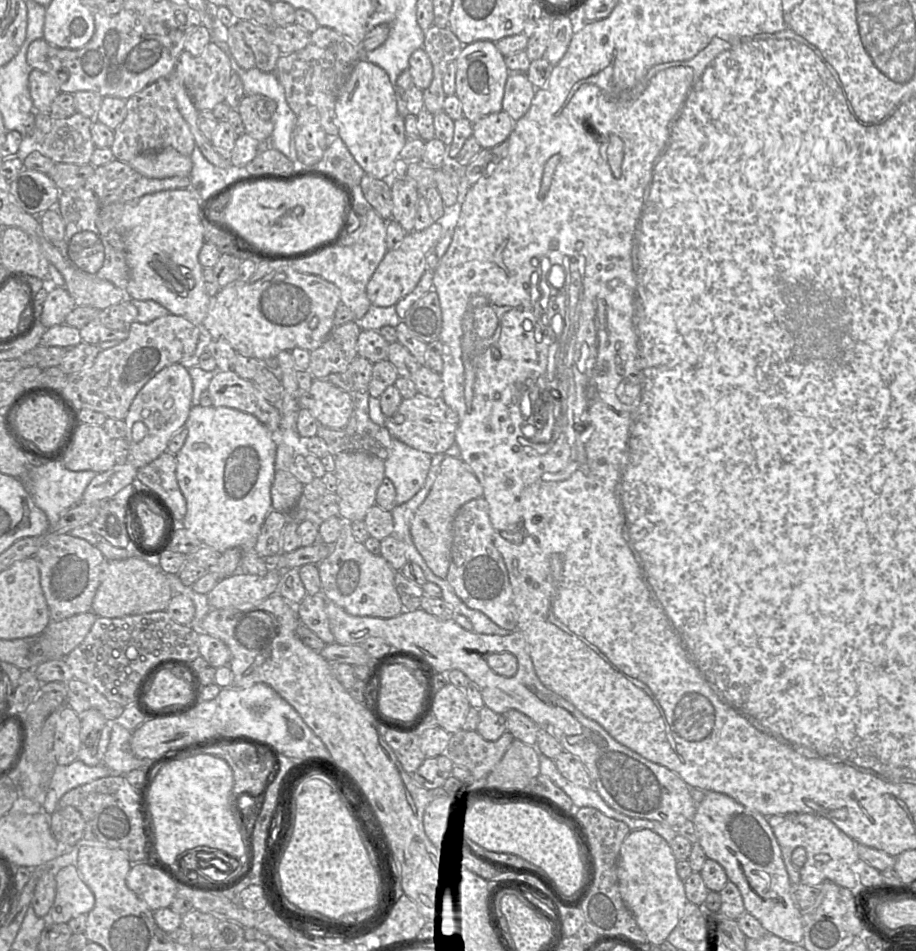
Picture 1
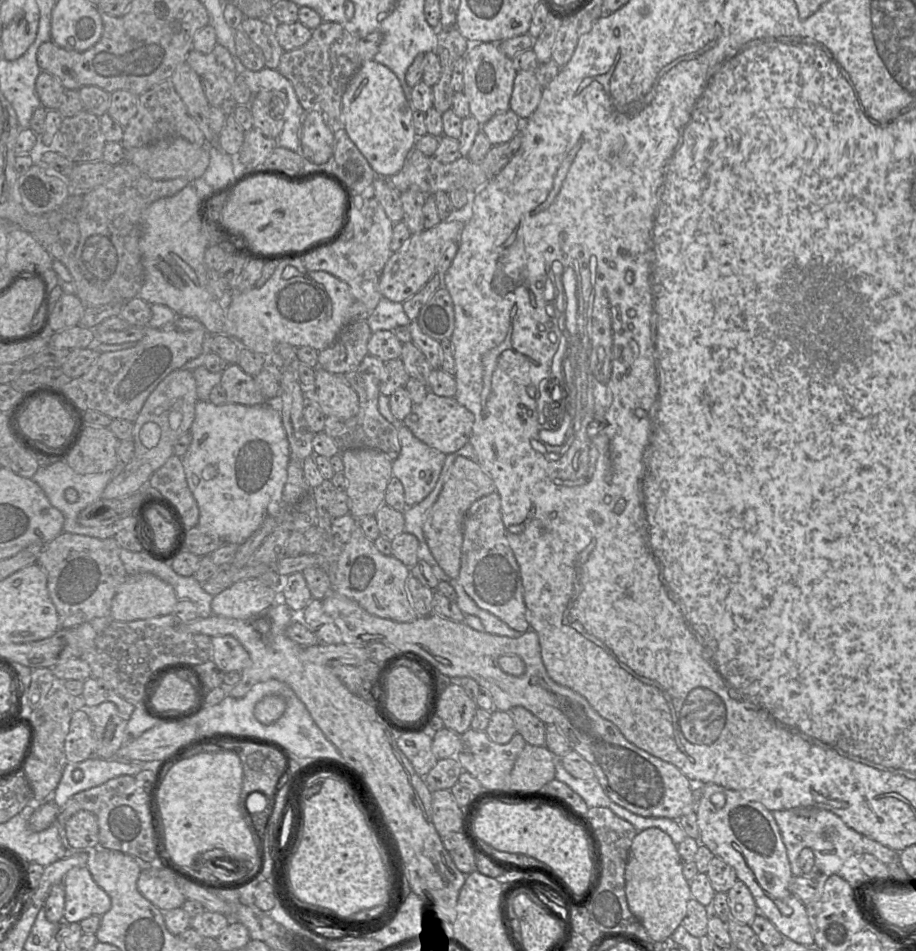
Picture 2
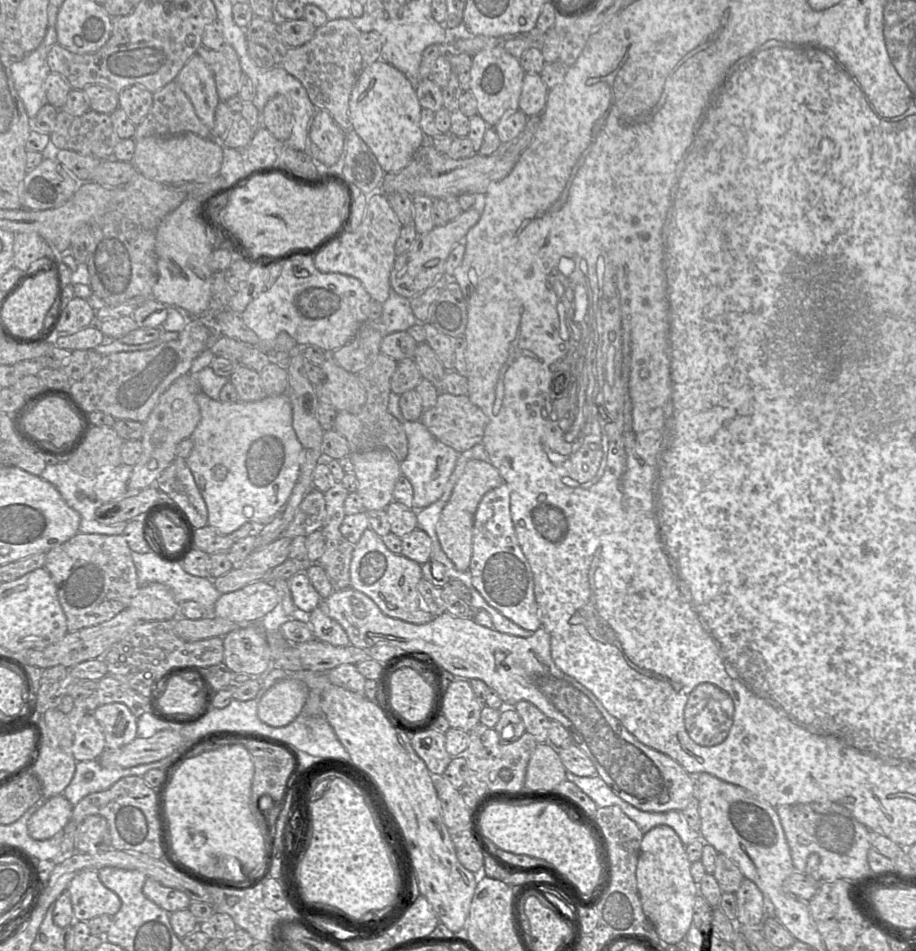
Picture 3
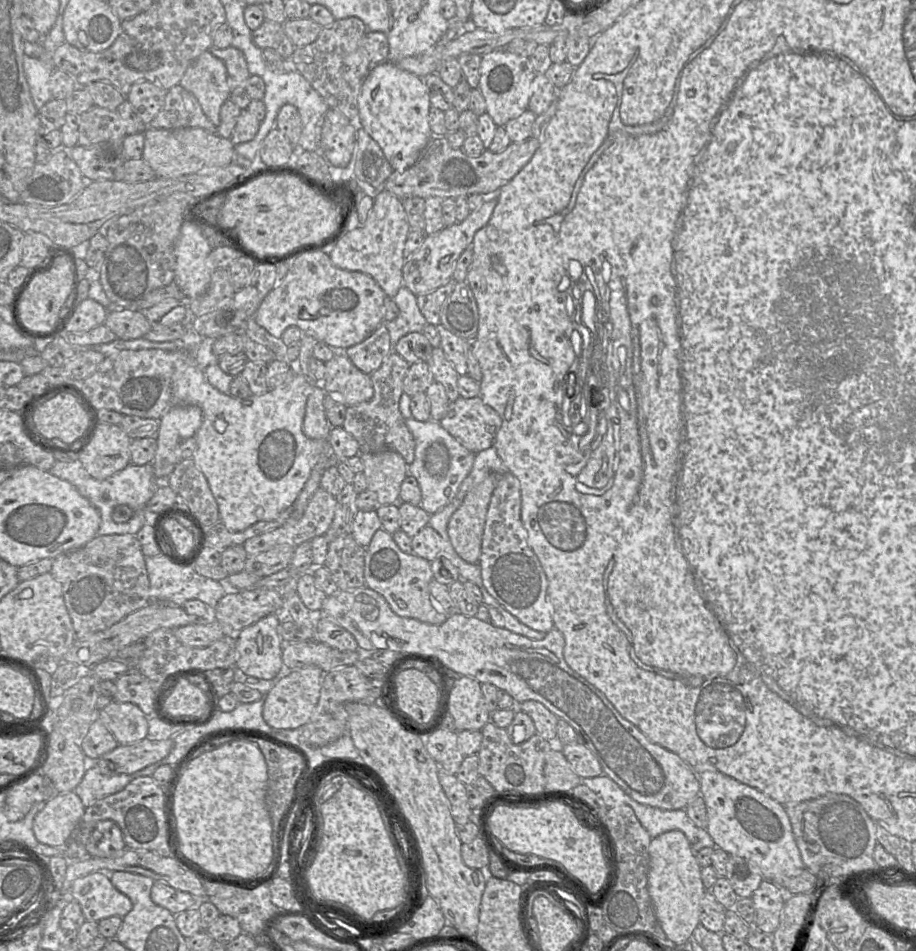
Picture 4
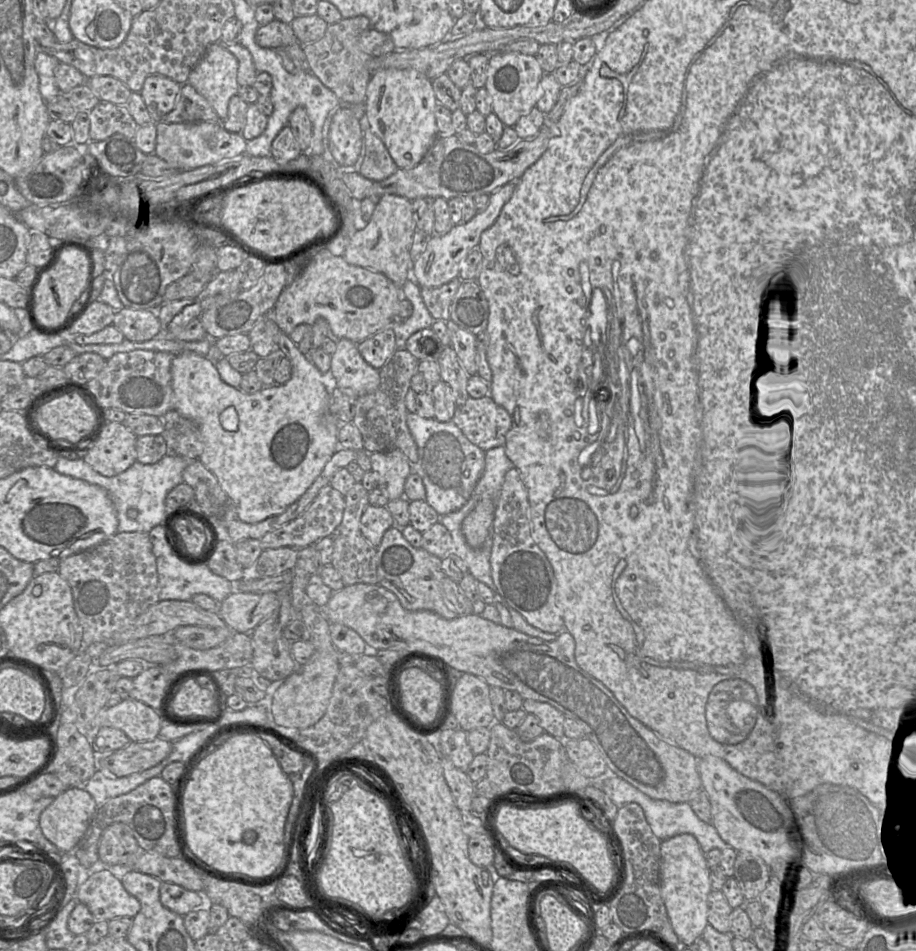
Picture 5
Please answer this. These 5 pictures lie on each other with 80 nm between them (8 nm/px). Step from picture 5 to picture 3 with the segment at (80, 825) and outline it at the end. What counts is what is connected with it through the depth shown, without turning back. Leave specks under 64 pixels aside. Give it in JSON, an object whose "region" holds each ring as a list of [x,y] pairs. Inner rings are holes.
{"region":[[[62,794],[46,800],[28,822],[29,835],[35,840],[52,838],[69,822],[73,807]]]}

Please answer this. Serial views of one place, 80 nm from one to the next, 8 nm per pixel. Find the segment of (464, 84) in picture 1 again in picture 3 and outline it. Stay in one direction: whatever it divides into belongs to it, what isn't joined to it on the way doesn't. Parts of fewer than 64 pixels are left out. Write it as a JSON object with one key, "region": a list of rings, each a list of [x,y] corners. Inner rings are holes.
{"region":[[[502,45],[479,51],[473,56],[469,91],[477,101],[477,114],[494,127],[503,117],[519,110],[519,99],[526,72],[519,59],[509,54]]]}

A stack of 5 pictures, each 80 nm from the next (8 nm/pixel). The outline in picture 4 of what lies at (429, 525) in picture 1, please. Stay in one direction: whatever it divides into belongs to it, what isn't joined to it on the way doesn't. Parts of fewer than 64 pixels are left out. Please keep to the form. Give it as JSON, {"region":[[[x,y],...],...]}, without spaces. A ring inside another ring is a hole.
{"region":[[[491,473],[472,487],[452,514],[447,533],[457,555],[468,563],[478,563],[488,506],[503,473]]]}

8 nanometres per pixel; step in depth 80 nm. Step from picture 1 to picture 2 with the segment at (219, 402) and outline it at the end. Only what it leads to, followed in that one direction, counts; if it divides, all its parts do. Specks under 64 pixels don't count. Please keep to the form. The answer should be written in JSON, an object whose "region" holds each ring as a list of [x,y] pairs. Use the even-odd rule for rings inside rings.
{"region":[[[230,364],[222,371],[219,384],[226,391],[228,404],[255,406],[266,402],[255,384],[254,377],[245,373],[237,364]]]}

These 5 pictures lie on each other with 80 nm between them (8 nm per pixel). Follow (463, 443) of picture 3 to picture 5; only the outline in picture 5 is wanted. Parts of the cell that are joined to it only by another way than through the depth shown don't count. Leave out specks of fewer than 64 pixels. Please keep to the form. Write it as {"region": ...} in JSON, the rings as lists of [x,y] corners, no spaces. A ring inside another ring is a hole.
{"region":[[[470,397],[463,404],[457,406],[451,422],[462,431],[471,443],[486,452],[498,446],[504,447],[507,433],[512,426],[512,417],[491,397]]]}

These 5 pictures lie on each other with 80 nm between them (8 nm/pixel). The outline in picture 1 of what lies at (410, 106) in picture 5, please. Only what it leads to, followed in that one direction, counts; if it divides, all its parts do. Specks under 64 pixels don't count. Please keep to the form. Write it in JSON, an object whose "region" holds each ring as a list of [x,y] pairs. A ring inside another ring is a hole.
{"region":[[[360,59],[338,93],[335,120],[338,136],[365,173],[378,179],[403,175],[399,155],[407,141],[405,124],[397,109],[395,85],[385,70]]]}

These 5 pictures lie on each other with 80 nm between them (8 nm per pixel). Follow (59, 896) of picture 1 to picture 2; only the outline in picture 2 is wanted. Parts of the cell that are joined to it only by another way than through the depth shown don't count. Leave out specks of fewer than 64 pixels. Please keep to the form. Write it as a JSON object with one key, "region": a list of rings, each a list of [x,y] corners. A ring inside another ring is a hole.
{"region":[[[74,867],[63,879],[64,921],[80,922],[91,915],[103,915],[111,907],[108,894],[93,880],[87,867]]]}

